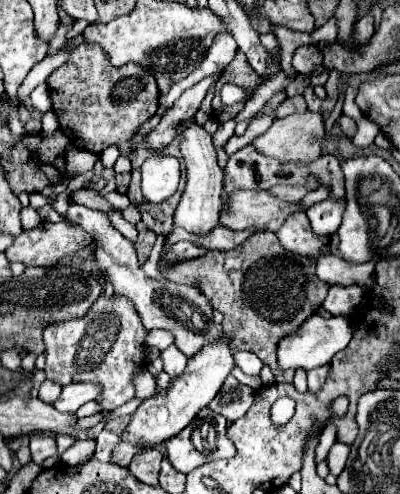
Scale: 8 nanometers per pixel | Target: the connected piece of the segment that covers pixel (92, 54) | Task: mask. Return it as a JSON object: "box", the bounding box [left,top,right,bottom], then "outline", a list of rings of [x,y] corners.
{"box":[47,44,159,156],"outline":[[[79,44],[71,60],[51,72],[47,78],[53,112],[63,132],[77,144],[77,148],[101,154],[107,146],[115,144],[123,156],[133,154],[133,138],[139,128],[151,120],[159,104],[159,88],[155,78],[137,64],[123,68],[111,66],[99,44]]]}

